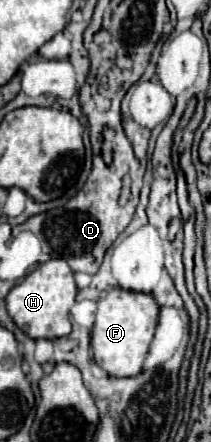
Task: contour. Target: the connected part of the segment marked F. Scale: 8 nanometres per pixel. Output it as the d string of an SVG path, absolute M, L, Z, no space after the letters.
M112 288L104 298L98 300L96 322L92 328L92 352L94 362L110 376L136 376L142 370L148 346L152 342L158 322L158 304L150 294L128 292Z

